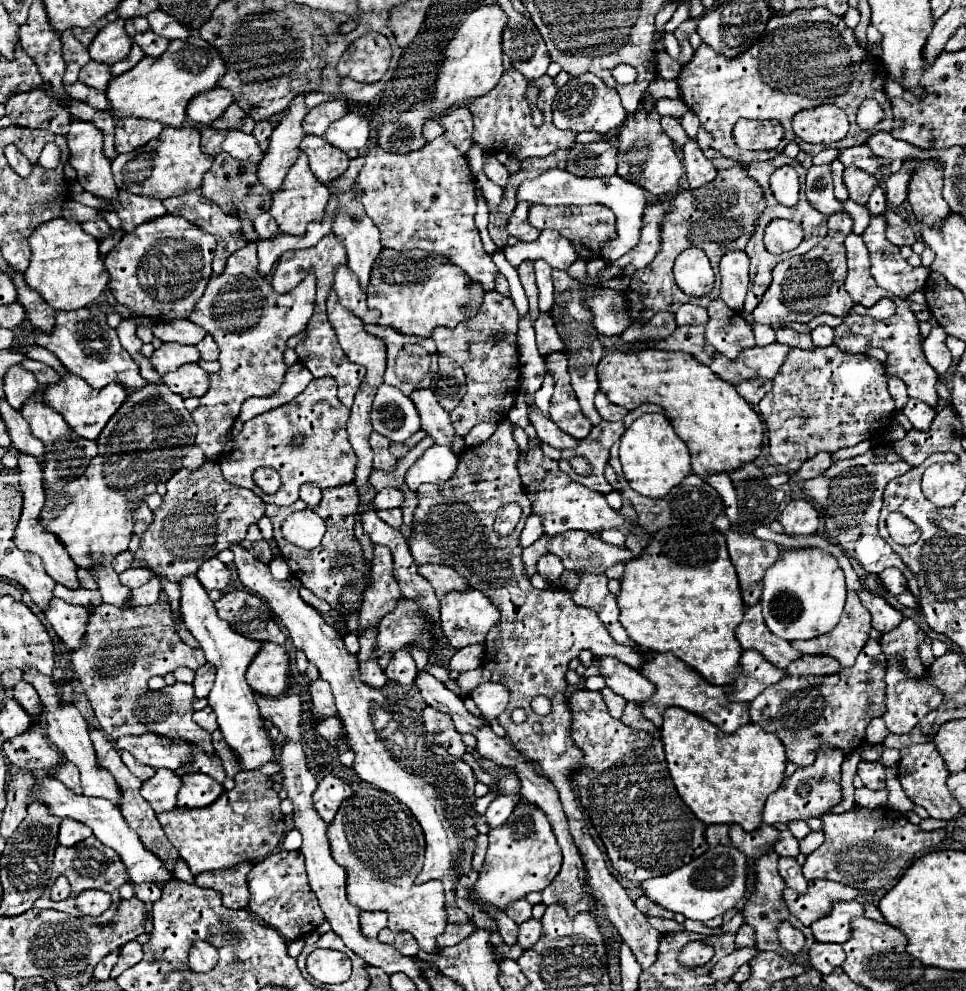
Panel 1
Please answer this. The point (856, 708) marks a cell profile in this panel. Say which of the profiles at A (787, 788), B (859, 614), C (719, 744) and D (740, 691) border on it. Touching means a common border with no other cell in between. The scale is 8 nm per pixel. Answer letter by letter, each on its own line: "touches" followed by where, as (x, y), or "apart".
A: touches (818, 752)
B: touches (857, 656)
C: touches (773, 734)
D: touches (767, 687)

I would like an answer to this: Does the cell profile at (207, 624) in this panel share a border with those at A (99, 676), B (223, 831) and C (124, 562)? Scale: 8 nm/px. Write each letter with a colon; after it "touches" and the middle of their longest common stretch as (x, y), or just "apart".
A: touches (203, 654)
B: touches (257, 769)
C: apart

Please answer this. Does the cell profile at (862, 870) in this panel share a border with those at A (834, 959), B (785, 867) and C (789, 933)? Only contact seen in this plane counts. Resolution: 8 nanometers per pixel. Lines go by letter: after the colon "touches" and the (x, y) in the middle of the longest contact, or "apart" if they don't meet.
A: apart
B: touches (803, 874)
C: apart

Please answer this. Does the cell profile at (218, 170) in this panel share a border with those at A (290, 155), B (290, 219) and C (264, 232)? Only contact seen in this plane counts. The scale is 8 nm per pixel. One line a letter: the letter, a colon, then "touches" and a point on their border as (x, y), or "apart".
A: touches (259, 179)
B: touches (271, 201)
C: touches (260, 214)

